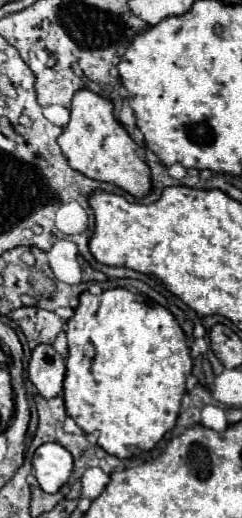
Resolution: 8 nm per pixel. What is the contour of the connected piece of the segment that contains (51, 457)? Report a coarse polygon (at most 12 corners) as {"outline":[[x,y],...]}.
{"outline":[[55,442],[33,456],[35,478],[57,492],[71,476],[73,456]]}

